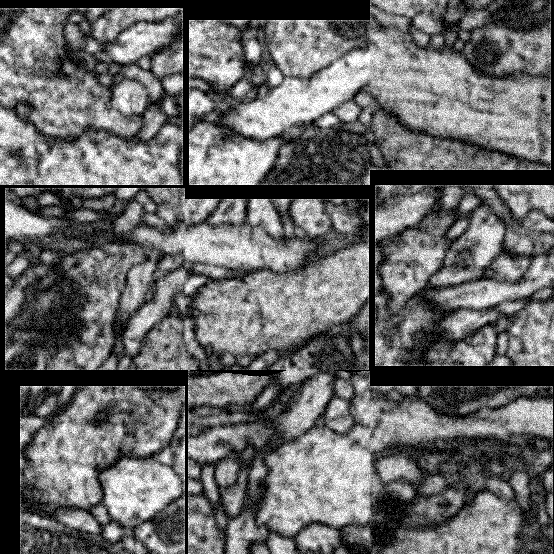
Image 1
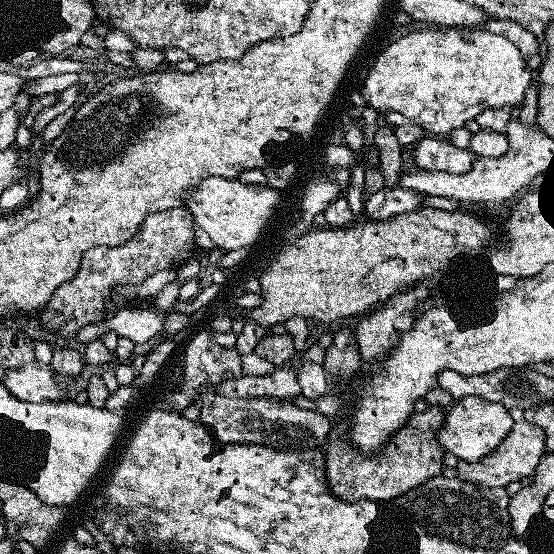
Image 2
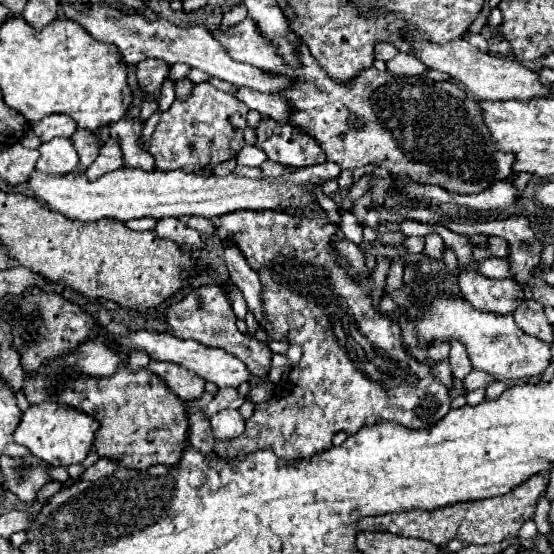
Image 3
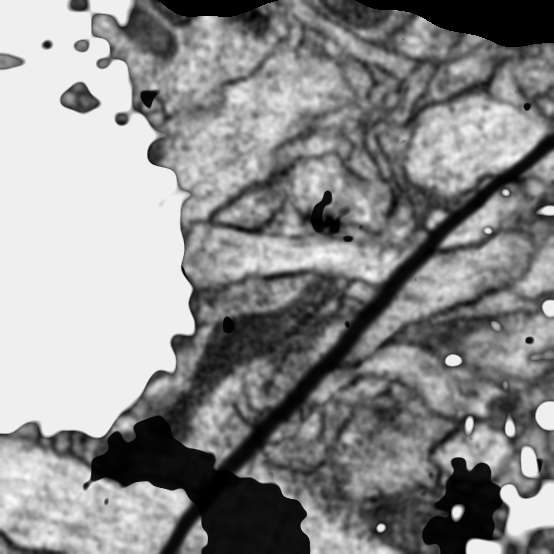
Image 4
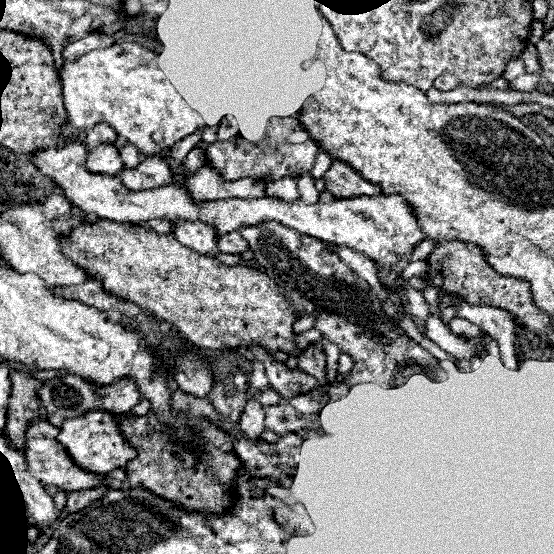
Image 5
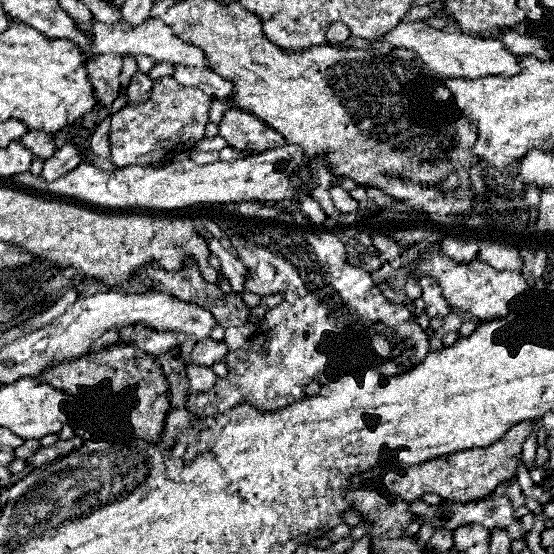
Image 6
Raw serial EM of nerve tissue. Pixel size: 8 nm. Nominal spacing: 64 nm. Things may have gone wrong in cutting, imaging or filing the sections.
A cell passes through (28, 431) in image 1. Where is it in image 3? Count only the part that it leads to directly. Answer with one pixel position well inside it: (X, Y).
(186, 386)

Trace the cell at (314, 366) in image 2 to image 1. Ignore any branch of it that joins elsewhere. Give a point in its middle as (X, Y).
(130, 98)

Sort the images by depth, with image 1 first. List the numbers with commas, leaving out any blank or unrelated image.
1, 3, 6, 4, 5, 2

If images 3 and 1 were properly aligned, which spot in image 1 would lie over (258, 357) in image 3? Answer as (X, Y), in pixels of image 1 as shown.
(102, 29)

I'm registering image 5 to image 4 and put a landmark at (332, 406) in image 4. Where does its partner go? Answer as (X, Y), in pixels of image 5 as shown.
(234, 410)

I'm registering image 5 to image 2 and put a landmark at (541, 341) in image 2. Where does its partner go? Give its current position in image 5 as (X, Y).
(39, 349)

